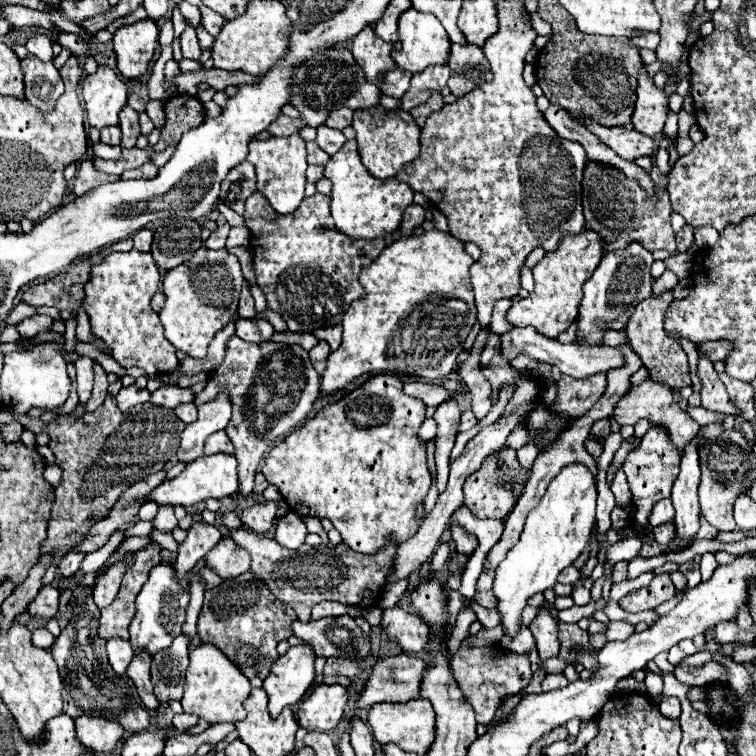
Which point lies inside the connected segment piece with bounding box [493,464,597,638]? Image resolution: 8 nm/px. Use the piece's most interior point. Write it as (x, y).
(556, 532)

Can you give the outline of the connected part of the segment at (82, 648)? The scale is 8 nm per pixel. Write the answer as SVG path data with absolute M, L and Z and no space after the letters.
M95 572L83 576L83 580L71 590L73 594L73 612L69 626L65 632L55 640L51 646L53 660L59 666L59 676L63 682L63 710L71 718L79 716L103 716L113 722L119 722L125 732L135 734L149 728L149 712L145 712L145 706L141 704L135 686L129 680L119 680L113 668L109 666L107 654L105 654L105 640L97 636L99 626L99 608L95 606L91 592L83 590L81 586L91 586L95 580Z

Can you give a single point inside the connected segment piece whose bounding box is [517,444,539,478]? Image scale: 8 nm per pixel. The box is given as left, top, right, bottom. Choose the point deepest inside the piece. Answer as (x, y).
(526, 455)

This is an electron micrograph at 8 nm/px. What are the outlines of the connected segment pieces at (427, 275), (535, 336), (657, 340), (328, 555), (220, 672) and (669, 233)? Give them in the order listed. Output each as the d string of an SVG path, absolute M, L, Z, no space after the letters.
M437 228L427 230L421 236L403 236L391 242L369 266L361 270L359 282L365 296L355 300L343 318L343 344L339 350L329 354L327 370L321 376L321 396L333 394L353 378L361 374L387 372L387 374L409 374L423 376L427 380L445 378L463 350L463 342L477 322L477 308L473 304L473 288L469 268L475 260L465 252L465 242L455 238L451 232Z
M513 328L501 336L501 350L499 354L507 360L519 358L519 356L529 356L539 362L557 366L563 374L573 376L573 378L585 378L597 372L607 372L609 368L619 368L621 366L621 354L617 348L611 346L585 346L585 344L561 344L555 338L547 338L539 334L535 328Z
M671 290L663 292L661 296L651 296L647 300L641 300L627 326L625 326L625 334L629 336L631 348L637 352L637 356L641 358L643 366L649 370L649 378L657 384L667 384L671 388L681 388L681 386L691 386L691 372L689 372L689 362L687 362L687 354L683 352L681 344L667 336L667 332L663 330L663 318L665 318L665 310L667 306L673 302L673 294Z
M245 526L229 530L233 542L251 554L251 574L265 582L265 586L275 594L277 600L291 606L299 620L311 618L311 608L321 600L337 600L343 604L371 606L379 600L379 590L385 576L391 570L395 556L395 540L391 540L381 552L369 556L353 552L347 544L337 544L333 550L323 546L303 544L299 550L281 548L273 538L249 532Z
M199 644L189 654L189 668L185 674L185 694L181 698L183 710L187 714L195 714L209 724L217 722L237 722L245 718L243 700L249 696L249 680L243 676L235 664L223 654L213 648L213 644Z
M587 162L583 176L583 214L587 220L585 228L601 234L605 250L619 250L625 248L625 244L637 240L651 252L661 248L675 252L675 232L669 222L673 210L669 198L665 196L665 188L657 188L657 192L659 198L645 196L643 188L635 180L621 176L621 172L615 168Z

